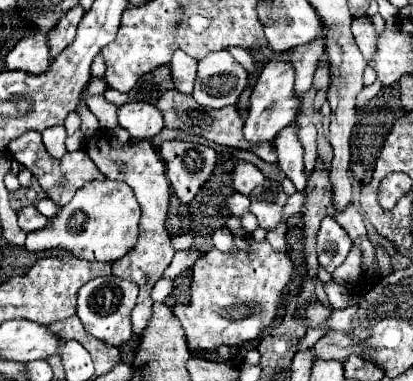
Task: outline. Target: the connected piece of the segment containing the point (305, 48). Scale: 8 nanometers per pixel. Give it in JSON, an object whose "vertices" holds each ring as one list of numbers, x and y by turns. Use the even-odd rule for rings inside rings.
{"vertices":[[324,39,310,41,306,45,298,45,292,49,292,65,296,69,296,93,304,97,304,93,312,87,312,75,318,67,318,61,324,53]]}

